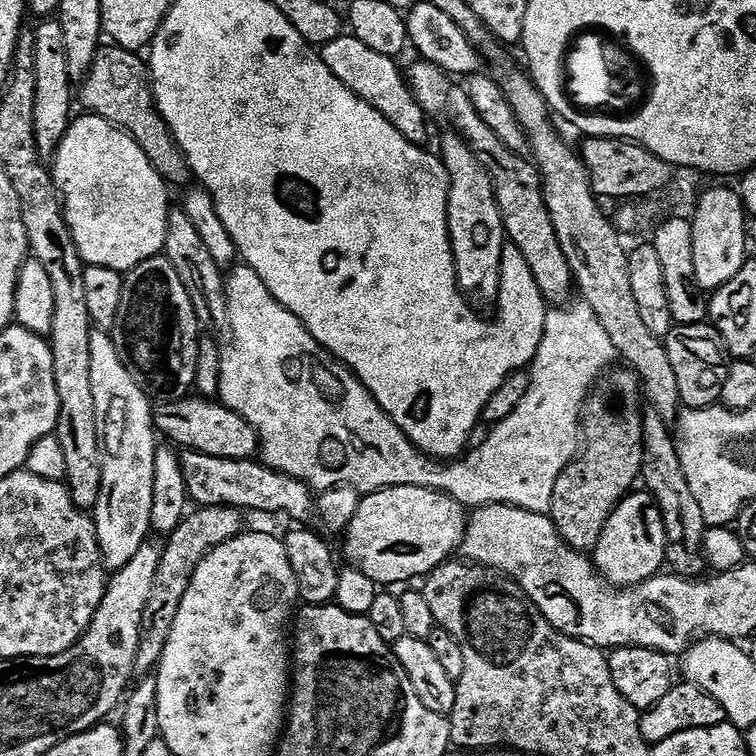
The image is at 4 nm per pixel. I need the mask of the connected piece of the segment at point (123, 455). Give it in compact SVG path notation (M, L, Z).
M93 331L90 338L90 382L94 389L94 410L98 418L100 446L102 449L102 490L94 509L96 537L100 543L100 553L105 569L109 573L122 570L140 547L149 543L152 523L150 509L154 507L154 454L158 447L158 433L154 423L154 404L150 397L134 382L134 374L126 370L111 335Z

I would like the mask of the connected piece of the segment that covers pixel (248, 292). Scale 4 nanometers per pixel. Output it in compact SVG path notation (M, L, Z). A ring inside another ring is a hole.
M243 262L237 263L235 267L227 273L226 283L226 298L228 299L228 327L227 331L232 332L232 345L225 347L222 351L222 382L220 383L219 403L228 408L234 414L238 414L242 418L246 418L246 422L250 422L250 426L254 426L254 430L260 439L259 455L262 457L263 463L270 468L275 468L277 472L284 472L288 476L293 476L308 485L309 488L317 493L328 492L332 488L350 487L355 488L361 494L369 492L377 492L383 488L393 488L394 486L418 486L419 488L429 488L435 492L445 492L447 496L453 498L464 505L465 509L475 510L486 506L487 504L509 504L515 508L522 510L530 510L531 512L551 513L552 499L554 498L554 482L558 482L558 478L566 470L566 466L571 464L578 452L578 445L582 440L582 413L584 411L584 401L588 399L589 392L592 391L597 380L604 375L606 369L617 359L616 351L614 350L614 342L610 342L610 338L606 335L606 330L602 330L602 322L598 322L598 318L594 318L594 310L590 310L590 306L583 302L565 303L563 306L556 306L551 309L544 323L544 333L542 334L542 342L536 351L536 357L533 358L530 365L530 390L526 394L526 398L522 398L522 403L518 406L518 410L514 410L514 414L510 414L510 418L506 418L502 423L495 425L491 429L492 432L476 449L465 451L464 455L447 462L433 460L432 457L420 452L412 443L410 438L406 438L406 434L401 430L389 416L382 410L382 406L378 406L378 402L370 394L370 390L366 390L366 386L362 386L362 382L346 365L335 360L332 355L317 340L312 337L306 330L306 326L294 314L290 314L290 310L286 310L286 306L282 306L274 298L274 294L270 294L270 290L266 290L266 282L262 282L262 278L258 278L258 274L248 264Z

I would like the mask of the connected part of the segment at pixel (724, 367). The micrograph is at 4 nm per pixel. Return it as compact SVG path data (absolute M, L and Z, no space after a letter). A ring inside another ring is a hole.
M708 322L676 324L664 340L664 349L666 354L670 354L670 363L678 378L681 405L685 409L719 405L722 382L726 382L730 357L718 330Z

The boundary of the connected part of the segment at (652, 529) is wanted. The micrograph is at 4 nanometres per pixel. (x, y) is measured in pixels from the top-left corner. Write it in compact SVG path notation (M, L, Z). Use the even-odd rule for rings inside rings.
M647 490L625 496L614 514L610 514L602 538L598 538L594 563L597 572L613 588L634 588L651 576L661 575L666 564L666 526L662 522L662 510L658 510L656 500Z

